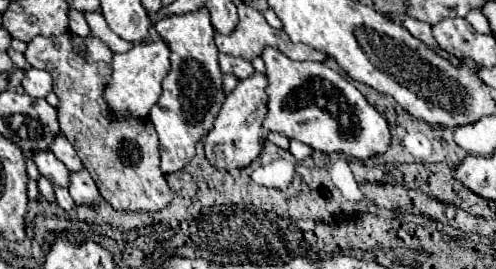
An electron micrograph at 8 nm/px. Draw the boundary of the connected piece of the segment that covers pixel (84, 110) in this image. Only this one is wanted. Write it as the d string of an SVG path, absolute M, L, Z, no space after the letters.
M70 31L62 35L52 37L36 37L28 43L26 49L26 61L28 63L44 63L44 69L54 79L54 93L60 99L58 109L58 123L62 135L74 145L78 157L82 159L84 167L96 181L96 187L100 195L116 209L116 211L160 211L168 207L172 201L170 189L166 185L166 177L160 171L160 149L158 149L158 133L154 129L154 123L144 117L116 117L104 95L104 89L112 81L112 51L108 45L104 45L98 37L78 37Z

